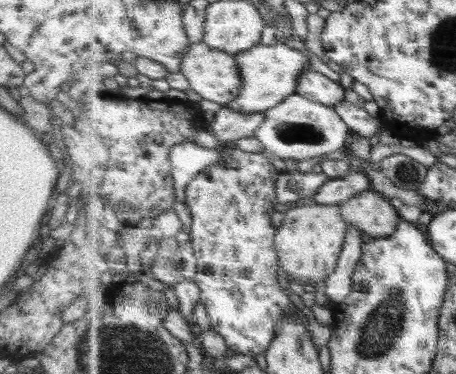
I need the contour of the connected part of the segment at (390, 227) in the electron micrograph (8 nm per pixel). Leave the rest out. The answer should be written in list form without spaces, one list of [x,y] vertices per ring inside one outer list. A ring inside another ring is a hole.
[[[374,189],[358,192],[358,195],[340,205],[343,218],[371,237],[388,237],[397,232],[403,220],[394,202]]]

